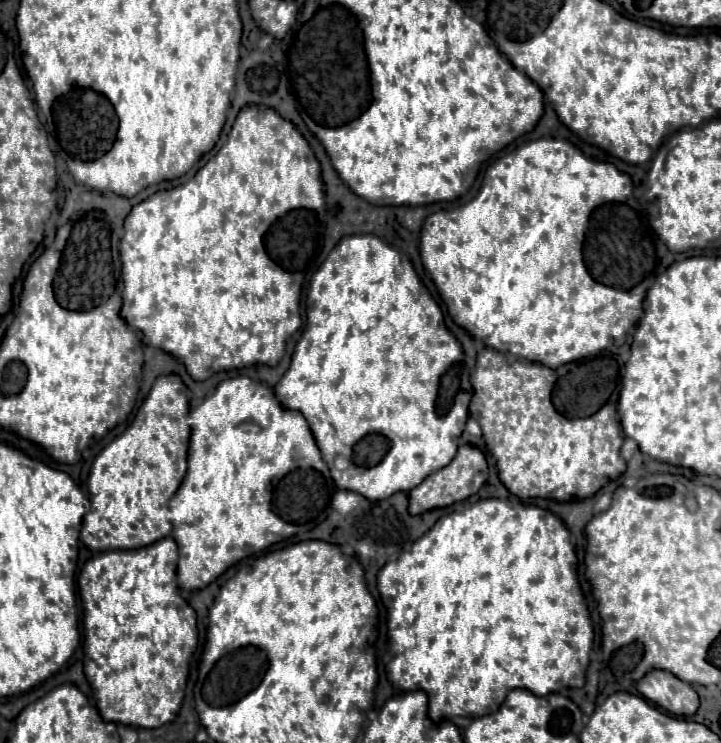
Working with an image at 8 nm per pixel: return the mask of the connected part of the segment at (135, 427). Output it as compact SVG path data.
M177 375L157 377L129 431L97 455L87 483L91 508L80 532L81 541L91 551L141 549L169 537L167 505L187 471L187 415L187 389L181 379Z

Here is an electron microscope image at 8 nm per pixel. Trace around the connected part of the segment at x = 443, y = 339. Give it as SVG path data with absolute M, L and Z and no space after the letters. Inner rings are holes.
M349 235L343 237L337 247L329 253L327 261L319 267L319 271L313 275L309 291L307 291L307 325L303 329L303 335L299 343L295 345L291 365L287 373L281 377L281 381L275 385L275 395L279 403L285 409L295 409L303 413L307 419L317 447L323 455L323 461L327 463L333 483L341 491L355 491L363 495L369 501L381 501L391 497L399 491L411 491L417 487L427 475L433 471L449 465L449 461L455 457L459 447L459 437L463 433L465 421L469 419L467 405L471 399L471 383L469 383L469 371L463 367L463 351L457 339L447 331L443 323L443 313L437 301L429 295L429 291L419 281L411 261L407 255L391 249L375 235Z

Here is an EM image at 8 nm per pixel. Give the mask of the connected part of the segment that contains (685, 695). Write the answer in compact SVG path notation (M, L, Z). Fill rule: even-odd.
M651 671L647 677L637 681L637 691L663 711L675 715L675 717L691 717L699 709L699 697L695 689L679 681L677 677L671 677L671 673L663 671Z

